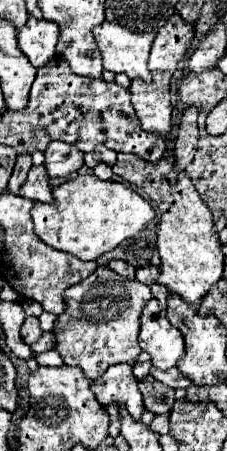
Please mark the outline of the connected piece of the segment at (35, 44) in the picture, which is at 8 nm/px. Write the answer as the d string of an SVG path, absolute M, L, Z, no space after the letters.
M28 16L28 22L16 30L18 46L34 68L44 66L54 56L58 32L58 24L34 16Z

